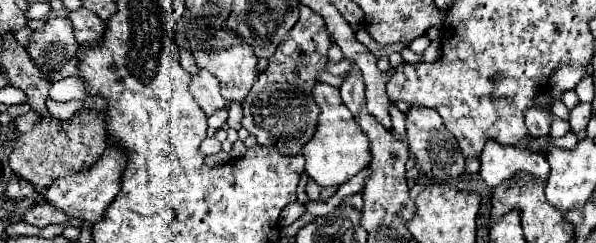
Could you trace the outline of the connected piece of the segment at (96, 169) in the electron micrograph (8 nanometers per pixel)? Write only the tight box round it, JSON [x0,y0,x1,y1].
[46,146,126,226]

